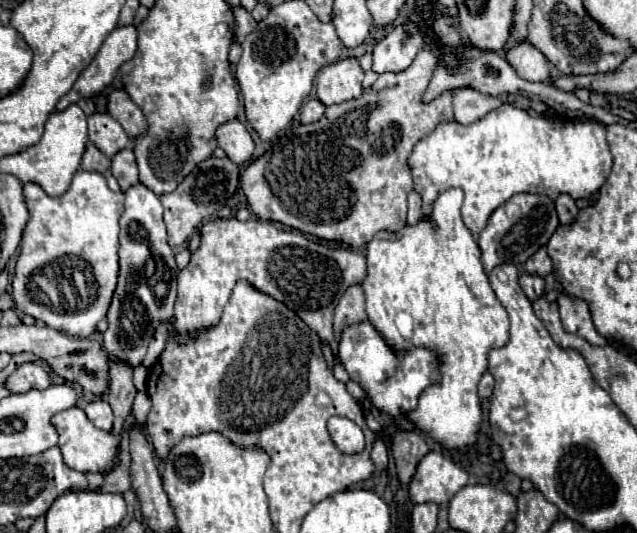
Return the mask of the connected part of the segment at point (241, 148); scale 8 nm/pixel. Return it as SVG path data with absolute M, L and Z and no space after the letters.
M238 119L220 125L216 131L216 139L224 153L228 155L228 159L232 159L236 165L246 163L254 153L252 135L248 133L246 125L242 125Z

